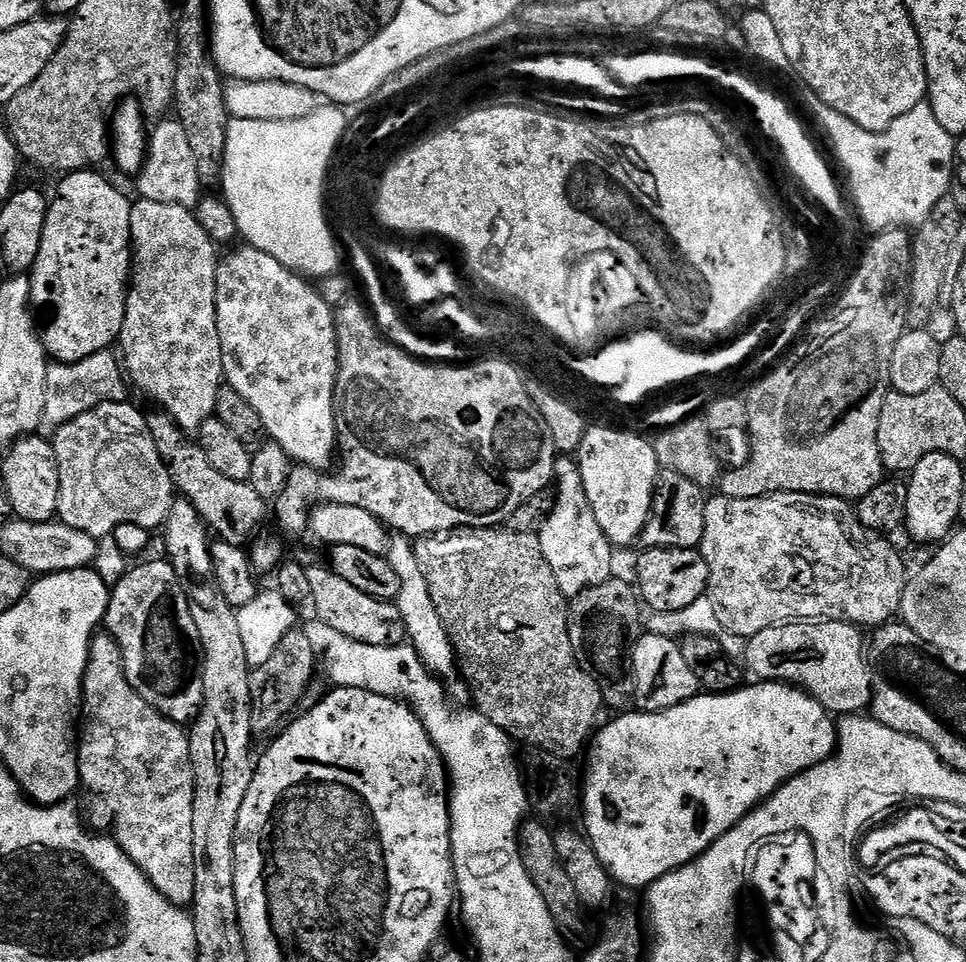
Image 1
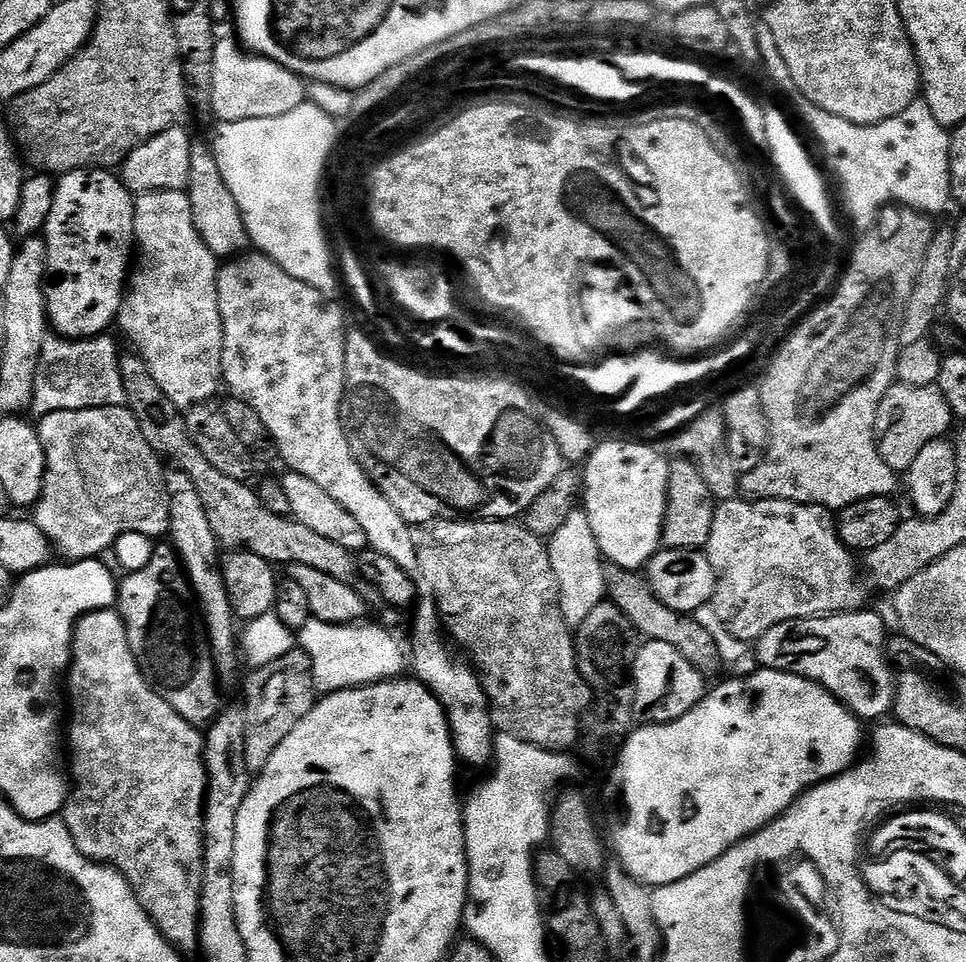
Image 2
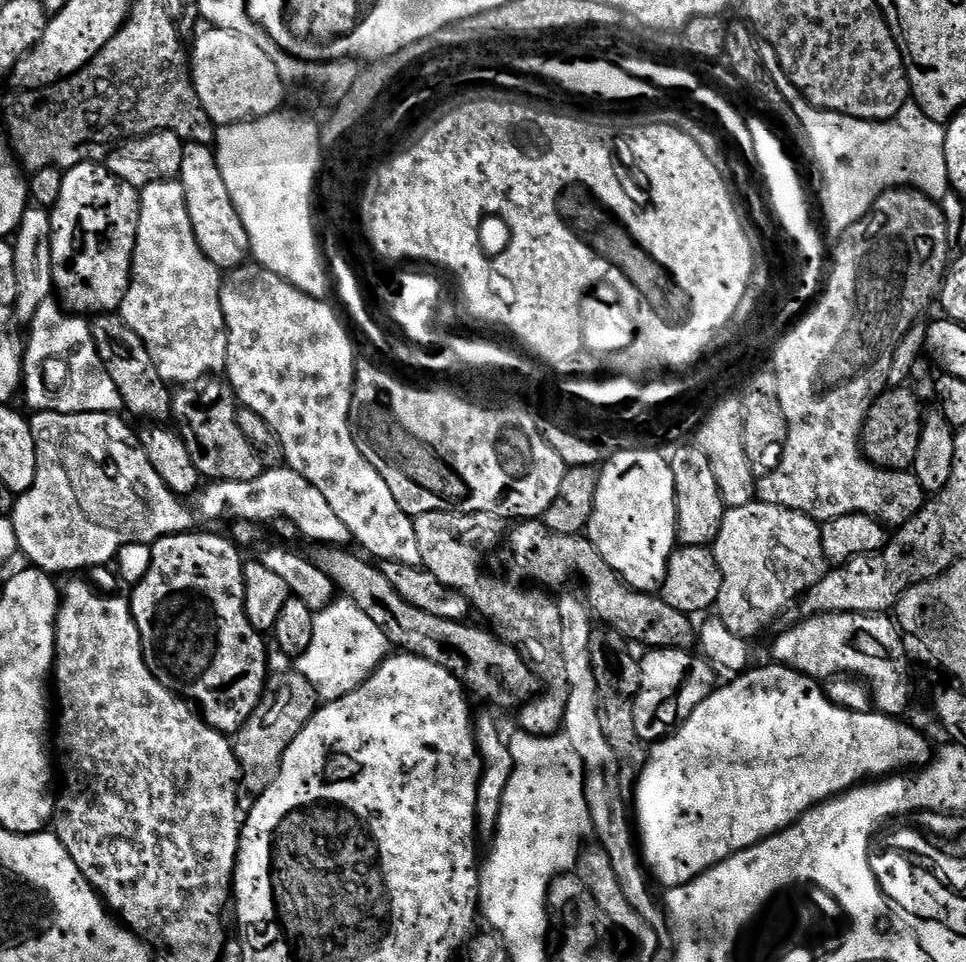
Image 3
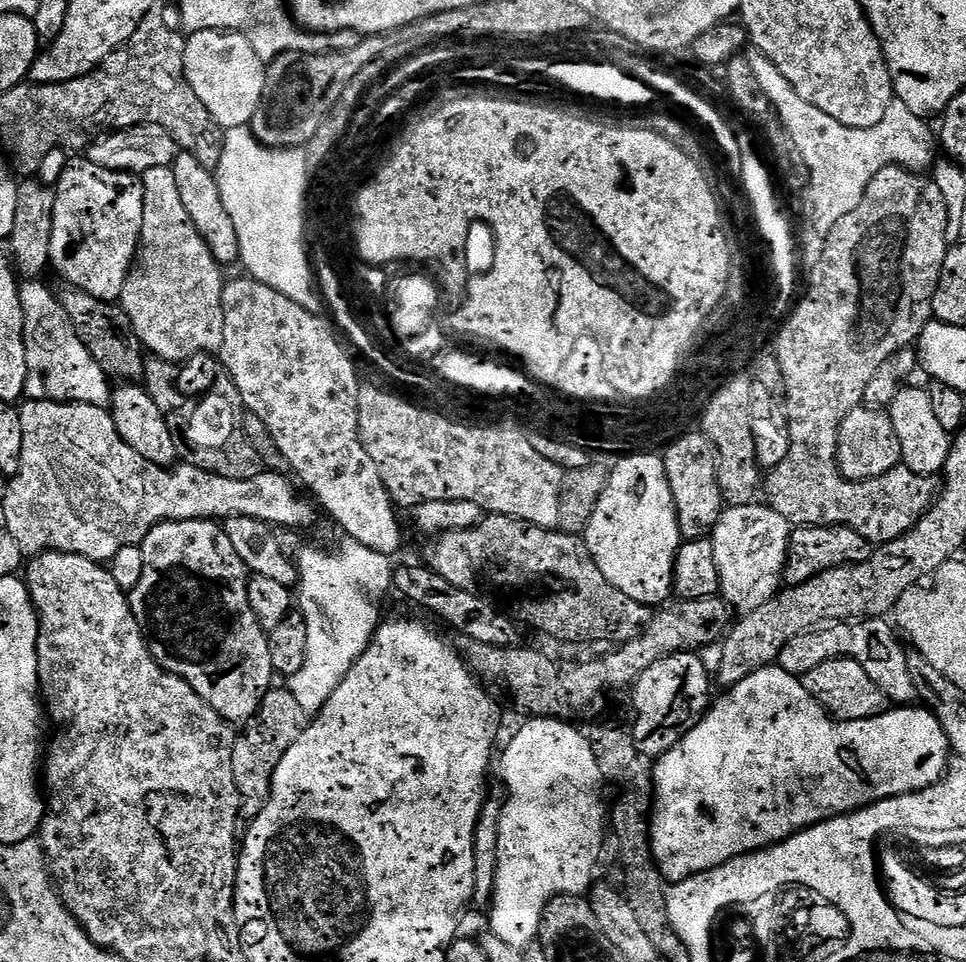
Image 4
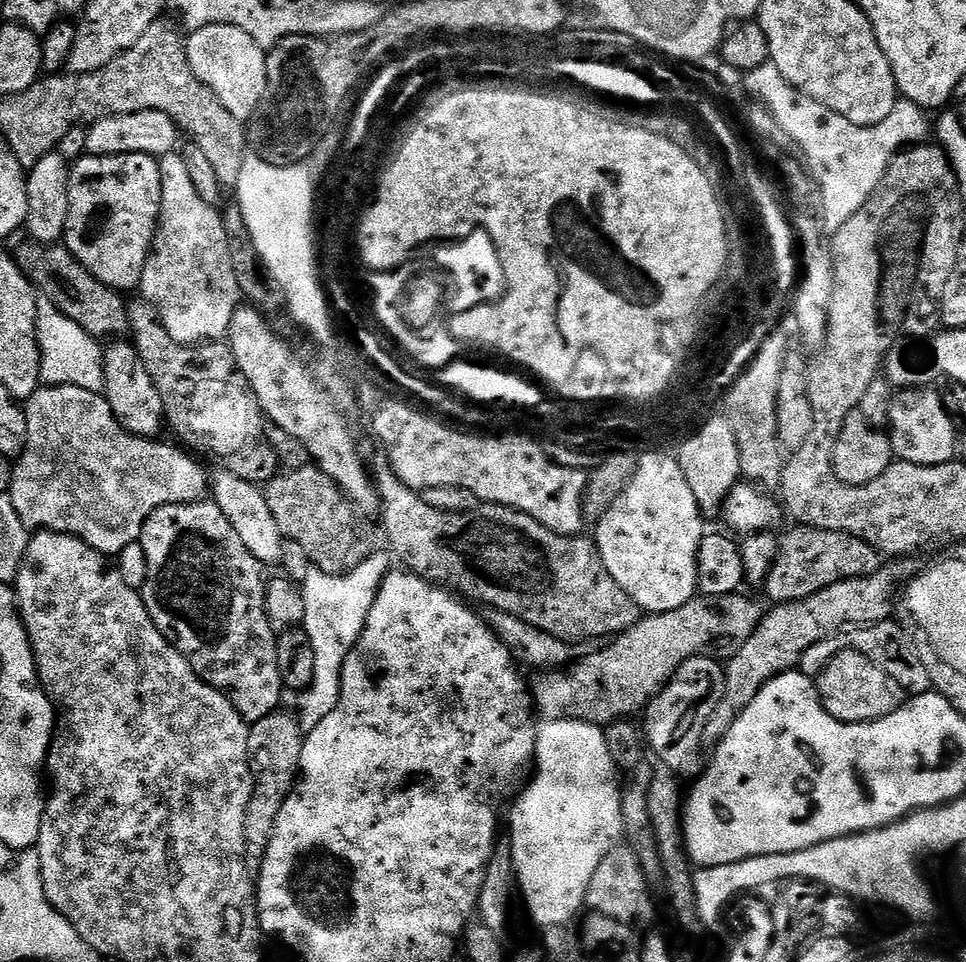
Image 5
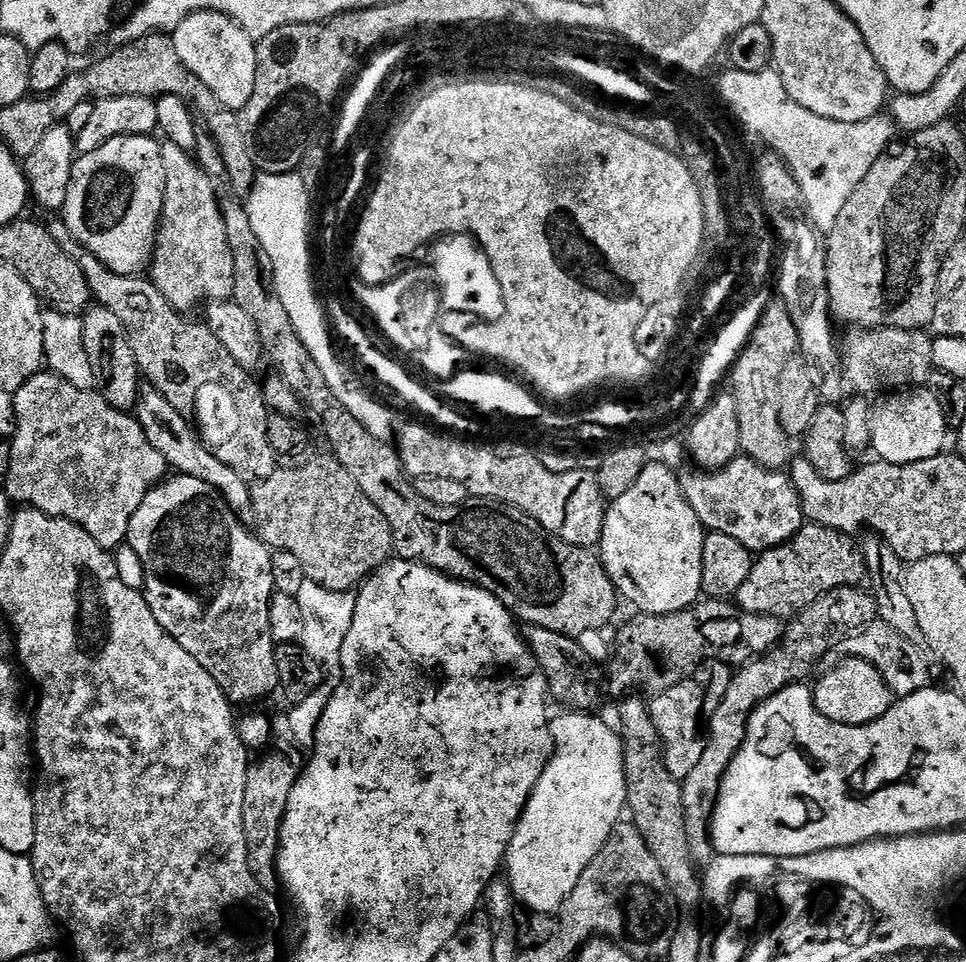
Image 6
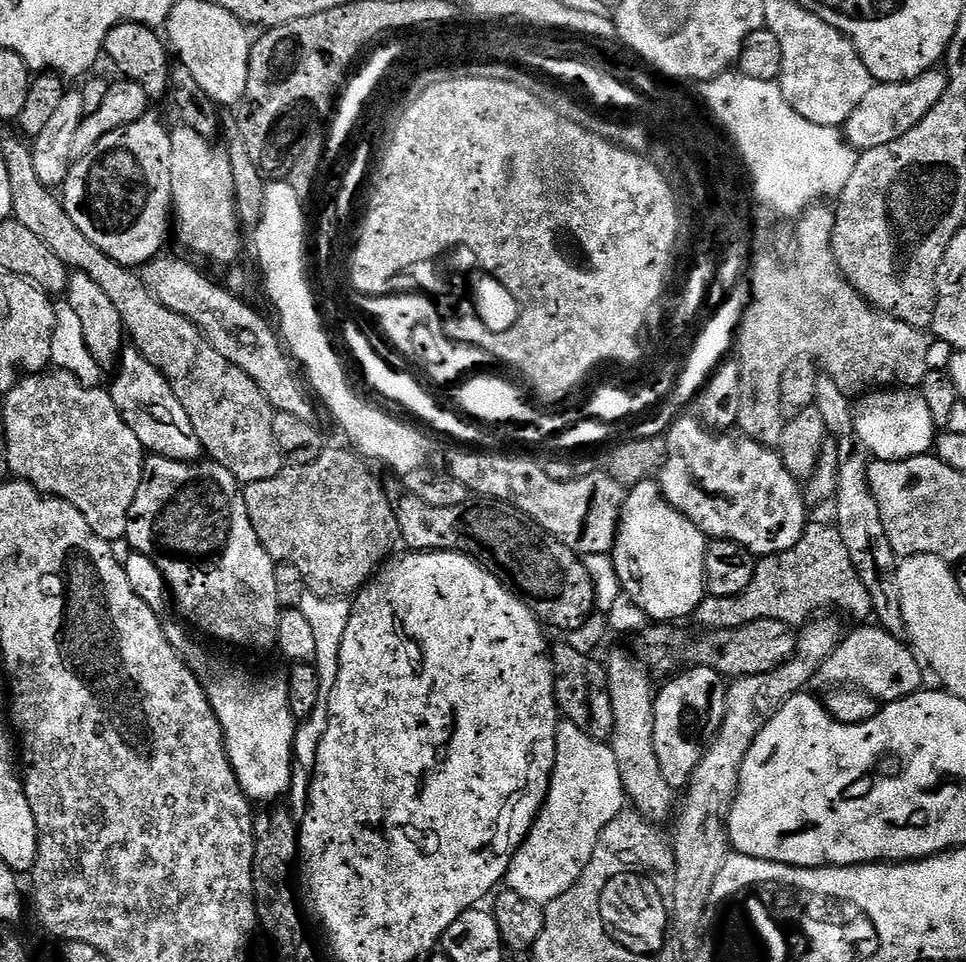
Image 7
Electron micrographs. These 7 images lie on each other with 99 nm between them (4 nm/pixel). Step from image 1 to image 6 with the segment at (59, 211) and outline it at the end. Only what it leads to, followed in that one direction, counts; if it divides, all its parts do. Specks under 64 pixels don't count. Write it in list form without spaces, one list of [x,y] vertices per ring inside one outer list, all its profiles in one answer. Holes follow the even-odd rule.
[[[119,136],[110,142],[106,142],[106,146],[98,146],[98,150],[80,156],[72,165],[72,181],[66,194],[65,206],[62,209],[64,225],[68,227],[72,232],[72,237],[87,252],[94,254],[94,258],[101,260],[114,274],[140,276],[152,262],[152,252],[156,249],[156,229],[159,228],[160,218],[164,214],[164,191],[166,190],[166,170],[162,166],[162,144],[159,139],[157,140],[152,136]]]

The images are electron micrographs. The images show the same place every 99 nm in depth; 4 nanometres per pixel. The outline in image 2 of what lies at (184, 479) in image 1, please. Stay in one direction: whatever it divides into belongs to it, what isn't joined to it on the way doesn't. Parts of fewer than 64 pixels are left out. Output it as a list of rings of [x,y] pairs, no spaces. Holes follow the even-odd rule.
[[[121,355],[120,369],[122,386],[126,386],[126,407],[134,414],[142,438],[146,438],[157,456],[167,461],[175,471],[189,475],[194,481],[198,495],[202,498],[202,506],[206,506],[206,519],[209,520],[210,527],[214,530],[214,538],[221,549],[258,554],[258,558],[266,558],[266,562],[273,566],[311,566],[321,574],[330,574],[330,578],[338,578],[338,582],[353,586],[361,583],[357,557],[350,550],[346,550],[346,546],[330,542],[330,538],[310,530],[310,526],[302,526],[302,522],[292,519],[291,516],[270,514],[270,510],[262,506],[260,493],[253,485],[251,488],[251,483],[226,478],[222,470],[217,470],[215,466],[210,466],[210,462],[206,462],[202,450],[198,450],[198,446],[194,446],[194,438],[190,438],[190,430],[184,421],[185,413],[178,406],[174,406],[170,398],[166,398],[162,386],[154,382],[150,366],[146,366],[141,356]]]

